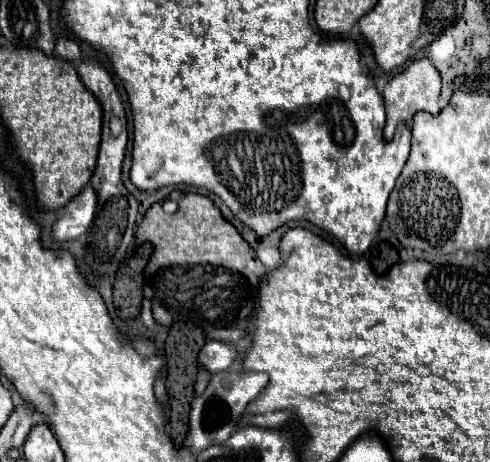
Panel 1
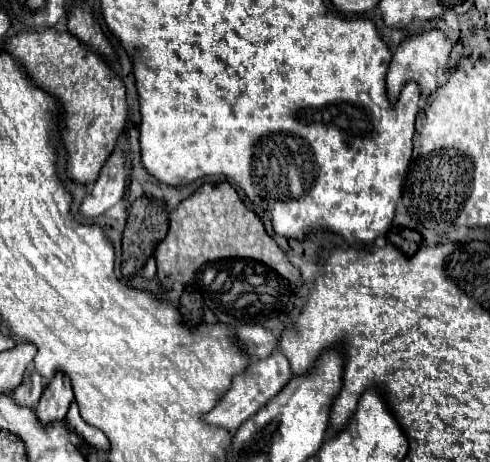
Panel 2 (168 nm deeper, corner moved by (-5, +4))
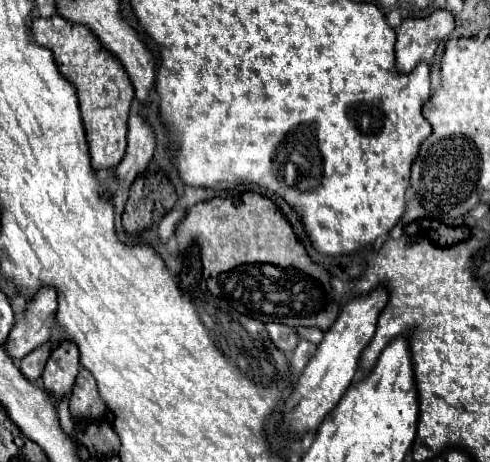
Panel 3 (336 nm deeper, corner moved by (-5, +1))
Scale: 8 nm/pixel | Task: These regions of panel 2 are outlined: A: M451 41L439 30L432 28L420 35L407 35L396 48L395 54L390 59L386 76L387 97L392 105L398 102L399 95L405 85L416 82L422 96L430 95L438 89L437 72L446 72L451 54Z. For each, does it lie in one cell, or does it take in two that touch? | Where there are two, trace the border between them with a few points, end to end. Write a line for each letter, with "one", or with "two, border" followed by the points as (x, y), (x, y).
A: one

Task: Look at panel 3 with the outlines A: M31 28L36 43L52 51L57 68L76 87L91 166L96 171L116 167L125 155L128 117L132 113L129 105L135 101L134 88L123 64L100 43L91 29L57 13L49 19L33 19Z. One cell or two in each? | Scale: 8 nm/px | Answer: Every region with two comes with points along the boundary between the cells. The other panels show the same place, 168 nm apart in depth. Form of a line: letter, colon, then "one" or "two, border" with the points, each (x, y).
A: one

